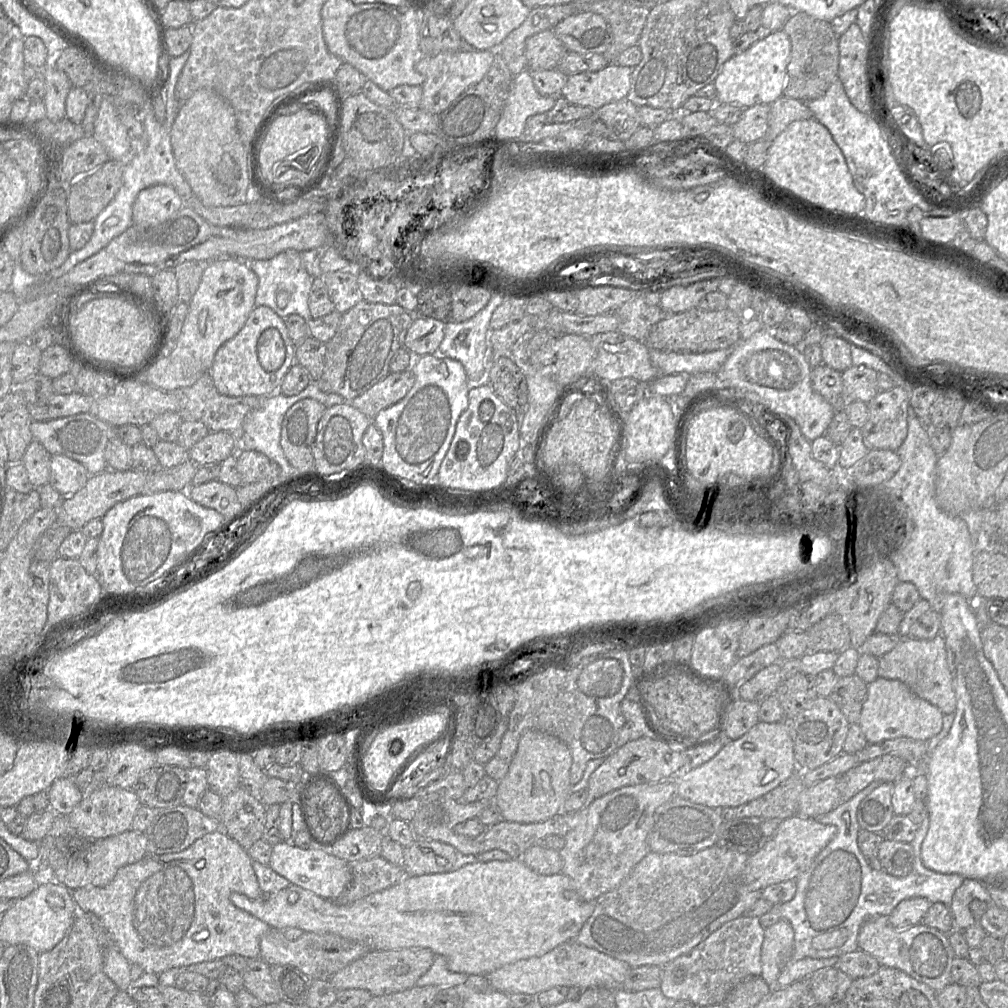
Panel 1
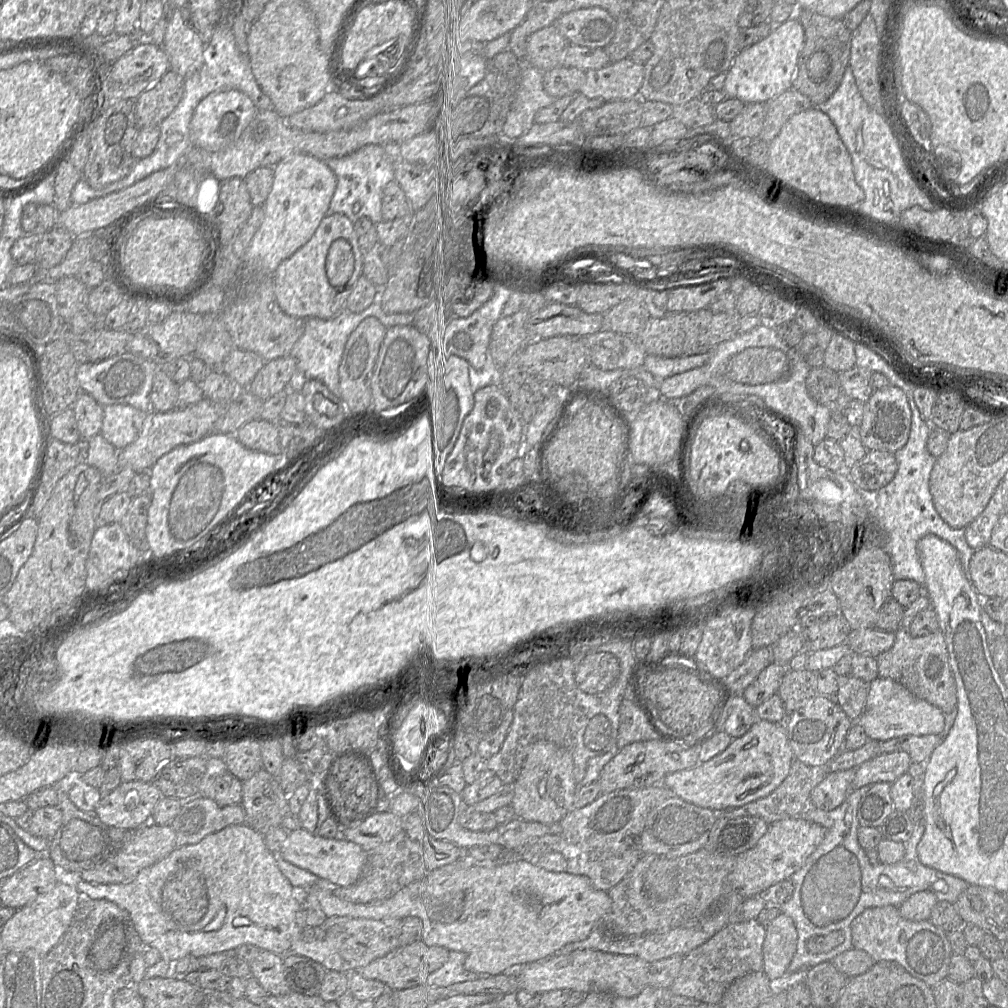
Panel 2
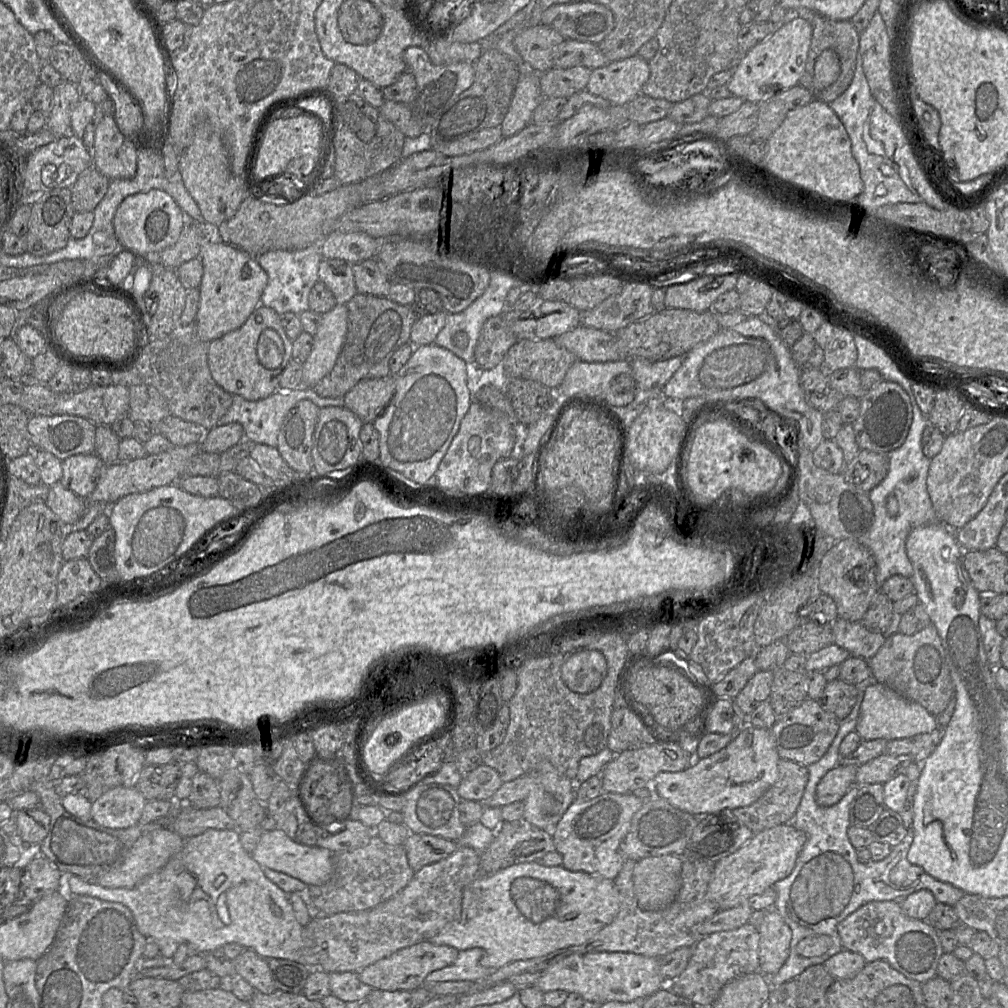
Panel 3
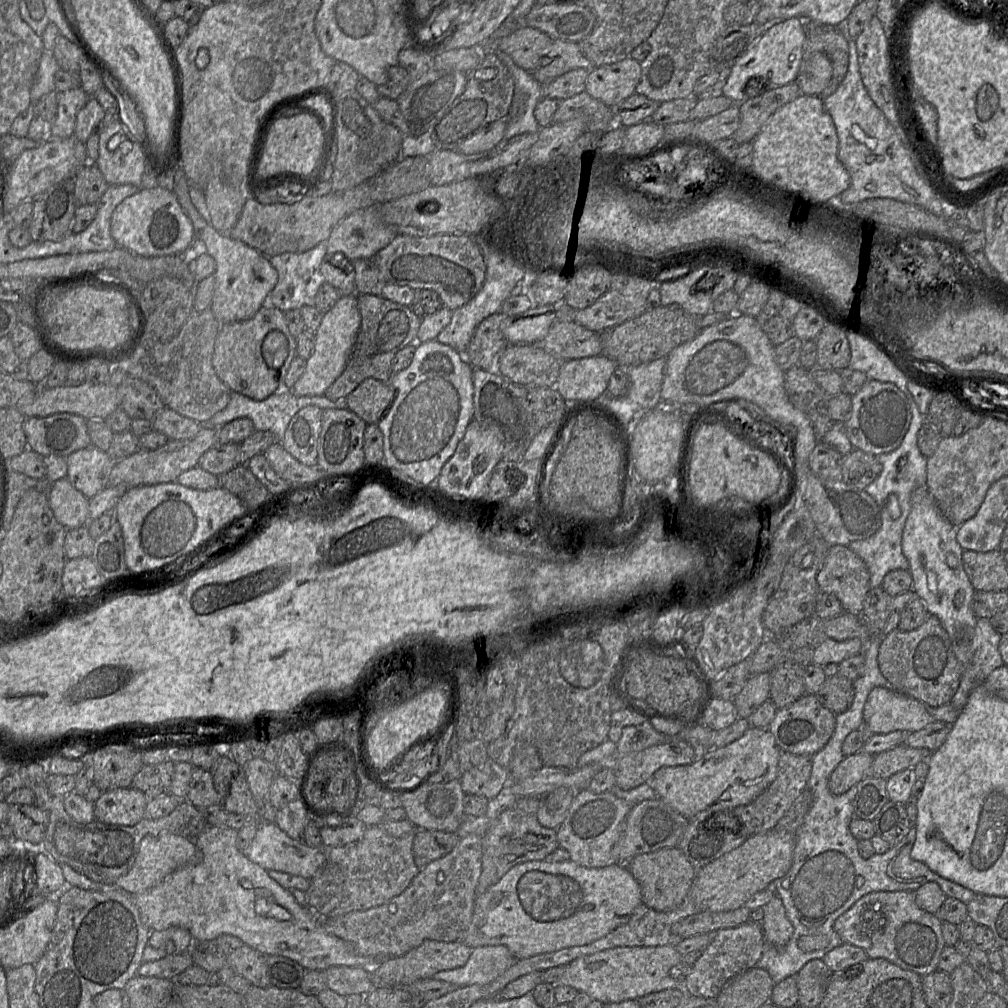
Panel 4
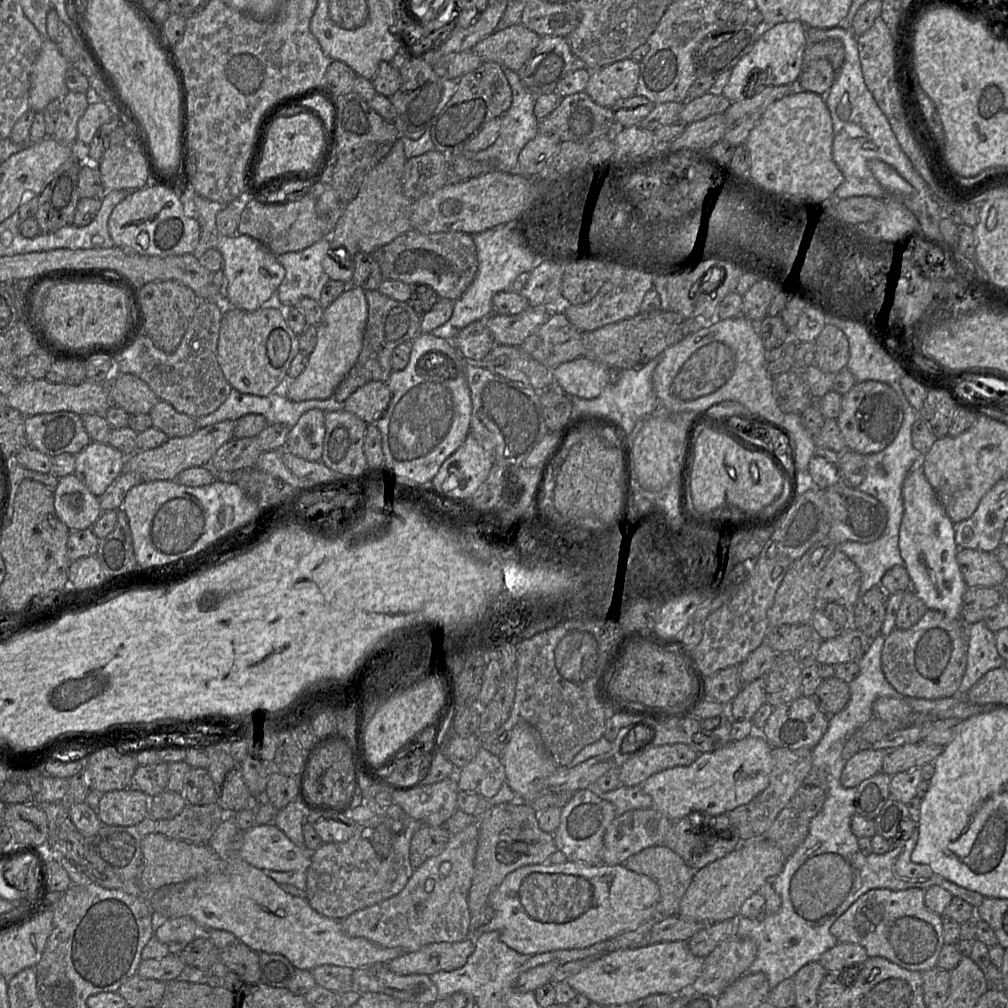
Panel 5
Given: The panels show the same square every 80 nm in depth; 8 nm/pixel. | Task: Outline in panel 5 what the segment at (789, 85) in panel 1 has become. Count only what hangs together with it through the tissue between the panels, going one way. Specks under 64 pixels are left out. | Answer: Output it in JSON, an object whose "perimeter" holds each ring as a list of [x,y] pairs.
{"perimeter":[[[839,39],[808,44],[804,51],[804,67],[796,86],[803,91],[825,96],[832,87],[844,59],[845,49]]]}

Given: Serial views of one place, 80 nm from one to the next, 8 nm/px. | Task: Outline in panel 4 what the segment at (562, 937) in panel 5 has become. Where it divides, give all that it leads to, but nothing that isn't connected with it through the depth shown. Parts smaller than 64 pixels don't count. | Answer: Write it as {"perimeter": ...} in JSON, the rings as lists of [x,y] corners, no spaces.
{"perimeter":[[[542,860],[528,861],[515,865],[508,872],[506,872],[497,883],[493,884],[484,893],[476,897],[470,924],[465,933],[461,936],[461,940],[457,941],[461,941],[470,948],[483,946],[505,946],[516,960],[529,958],[539,954],[555,952],[565,948],[590,944],[606,936],[619,926],[627,923],[634,910],[642,904],[641,887],[624,864],[625,863],[615,863],[603,868],[587,868],[571,860],[556,863],[547,863]]]}

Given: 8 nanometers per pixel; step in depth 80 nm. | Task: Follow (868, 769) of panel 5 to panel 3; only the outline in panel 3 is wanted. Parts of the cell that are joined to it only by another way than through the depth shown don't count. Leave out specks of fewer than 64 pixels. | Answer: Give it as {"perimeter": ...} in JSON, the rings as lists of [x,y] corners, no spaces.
{"perimeter":[[[838,764],[828,771],[816,788],[818,805],[829,807],[838,803],[848,790],[855,785],[858,767],[856,765]]]}

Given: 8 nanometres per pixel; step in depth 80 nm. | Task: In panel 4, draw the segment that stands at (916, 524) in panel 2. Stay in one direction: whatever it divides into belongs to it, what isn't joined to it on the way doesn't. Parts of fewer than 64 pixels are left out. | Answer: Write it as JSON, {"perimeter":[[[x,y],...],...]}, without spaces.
{"perimeter":[[[908,400],[912,411],[910,427],[898,448],[875,455],[882,465],[879,476],[865,487],[865,491],[876,501],[881,514],[881,526],[872,536],[857,540],[848,547],[866,564],[870,575],[870,587],[881,587],[885,575],[897,569],[909,570],[909,562],[902,551],[902,536],[907,517],[912,507],[912,493],[926,485],[927,458],[925,458],[917,444],[918,431],[926,420],[913,400]]]}

